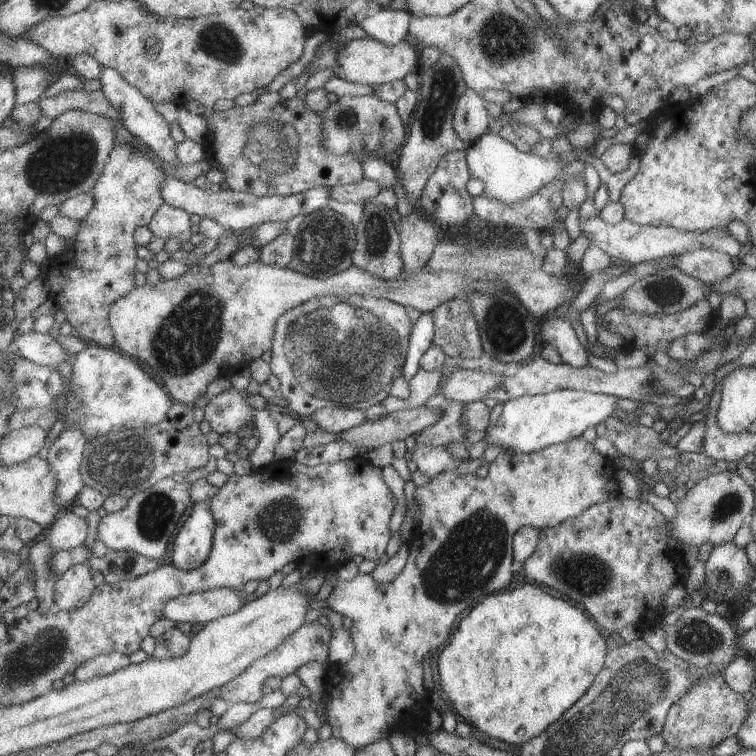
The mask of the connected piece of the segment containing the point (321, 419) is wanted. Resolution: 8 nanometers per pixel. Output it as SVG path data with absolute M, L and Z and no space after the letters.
M321 407L313 411L309 419L321 430L336 435L365 421L363 413L362 410L352 407Z

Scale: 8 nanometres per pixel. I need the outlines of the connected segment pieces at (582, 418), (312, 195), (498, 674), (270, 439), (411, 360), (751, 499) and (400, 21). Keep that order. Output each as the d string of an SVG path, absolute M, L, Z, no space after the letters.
M555 389L542 395L520 396L503 404L502 413L495 426L481 428L484 430L482 440L487 446L499 444L503 450L522 453L536 451L577 438L589 426L595 428L599 423L603 423L616 409L617 399L613 395L573 389Z
M165 176L164 186L160 192L164 202L173 208L183 209L187 214L199 216L201 219L211 219L226 229L241 232L250 226L266 222L285 222L297 214L309 214L311 211L323 209L330 196L327 186L318 186L294 195L256 197L251 193L219 190L211 193L198 189L192 183L184 183L171 176Z
M525 584L511 592L489 594L459 620L449 644L438 655L439 686L467 724L491 738L522 745L555 723L585 694L601 670L604 656L605 640L579 608Z
M265 408L255 410L251 425L257 430L257 438L252 442L247 460L253 469L260 470L274 462L274 448L280 436L277 423Z
M421 313L415 322L413 330L408 336L407 355L402 372L405 382L421 371L418 367L419 359L432 345L434 335L434 324L430 313Z
M725 470L695 483L674 505L675 519L672 528L665 524L666 534L672 529L673 540L677 540L680 549L684 550L681 546L685 545L699 547L703 542L720 545L731 541L745 516L750 515L755 506L755 493L743 477Z
M387 6L372 10L357 26L367 37L394 45L408 36L408 26L412 15L404 10L390 10Z

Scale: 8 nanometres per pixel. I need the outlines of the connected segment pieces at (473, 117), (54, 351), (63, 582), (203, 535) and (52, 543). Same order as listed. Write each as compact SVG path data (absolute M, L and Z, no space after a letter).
M466 88L454 108L452 127L457 136L465 144L469 144L487 132L488 117L480 96Z
M35 331L31 334L17 334L13 338L11 348L15 355L30 358L33 363L55 369L56 372L63 363L71 366L71 360L75 356L61 347L57 339L51 337L49 333L36 333Z
M79 563L62 572L54 582L53 608L72 611L83 607L95 589L89 564Z
M194 502L193 508L187 513L186 519L182 522L181 530L173 539L171 552L171 565L182 571L190 571L200 567L208 558L212 548L212 536L215 534L216 523L212 519L209 504L206 502Z
M66 509L45 529L44 541L49 543L49 548L52 548L54 552L62 551L81 545L87 536L86 532L86 520Z

